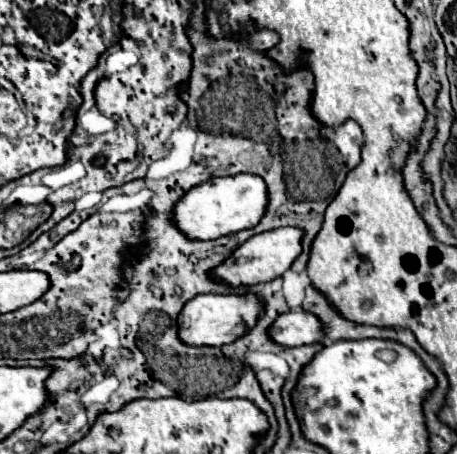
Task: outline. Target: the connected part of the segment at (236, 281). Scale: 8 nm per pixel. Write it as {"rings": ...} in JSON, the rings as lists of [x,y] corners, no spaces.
{"rings":[[[280,227],[280,229],[272,229],[266,233],[258,233],[254,237],[250,237],[246,243],[242,243],[228,259],[224,259],[220,265],[216,265],[214,269],[210,269],[208,277],[220,283],[226,283],[230,287],[250,287],[256,283],[266,283],[272,281],[276,277],[280,277],[286,269],[290,269],[292,261],[300,255],[302,247],[302,231],[300,229],[290,229],[290,227]]]}

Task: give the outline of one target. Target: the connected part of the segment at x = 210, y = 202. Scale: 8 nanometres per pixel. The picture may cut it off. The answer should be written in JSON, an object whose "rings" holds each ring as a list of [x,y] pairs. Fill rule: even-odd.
{"rings":[[[240,173],[234,177],[212,177],[210,181],[184,193],[184,197],[172,209],[172,219],[188,239],[210,241],[258,225],[262,213],[266,213],[266,201],[266,183],[258,175]]]}

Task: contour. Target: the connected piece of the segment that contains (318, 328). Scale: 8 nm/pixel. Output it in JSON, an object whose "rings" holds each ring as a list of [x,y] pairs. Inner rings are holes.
{"rings":[[[288,311],[268,327],[268,335],[282,347],[300,347],[322,339],[322,325],[306,311]]]}

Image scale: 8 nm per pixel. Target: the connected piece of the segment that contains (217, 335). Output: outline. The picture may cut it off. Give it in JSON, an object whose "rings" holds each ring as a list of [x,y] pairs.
{"rings":[[[248,293],[248,295],[198,295],[190,299],[182,311],[178,313],[178,339],[184,345],[194,347],[222,347],[238,337],[242,337],[246,331],[254,327],[254,321],[258,319],[258,313],[262,313],[262,301]]]}

